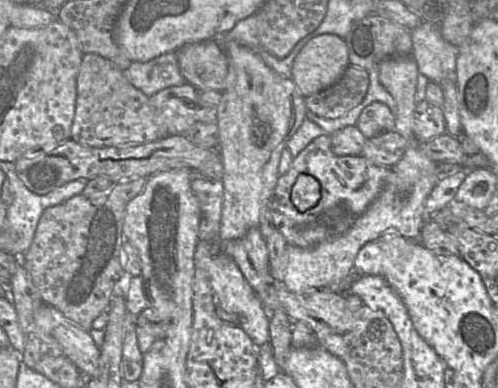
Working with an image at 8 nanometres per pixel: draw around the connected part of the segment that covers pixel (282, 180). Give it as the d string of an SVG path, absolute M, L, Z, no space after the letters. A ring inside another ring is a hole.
M324 133L311 141L306 148L295 156L289 170L279 176L273 196L268 205L268 218L273 227L283 235L288 245L301 248L314 246L344 234L381 193L391 173L392 168L373 164L361 155L335 155L331 150L331 135ZM301 174L314 177L319 182L321 189L319 202L305 212L296 209L290 199L292 187L297 177Z

